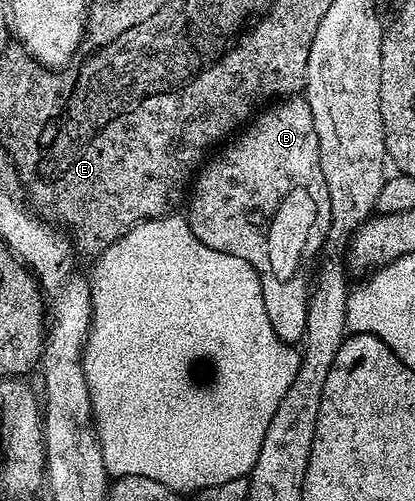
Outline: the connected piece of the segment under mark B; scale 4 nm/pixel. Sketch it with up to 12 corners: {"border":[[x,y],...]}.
{"border":[[306,96],[198,170],[185,216],[254,267],[282,341],[307,336],[331,222]]}

